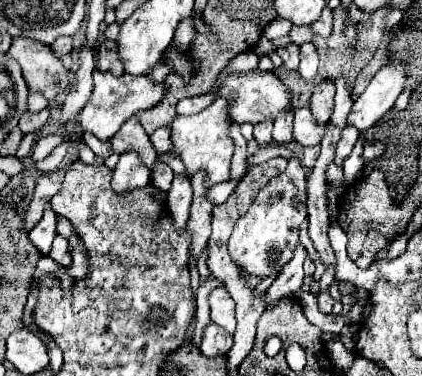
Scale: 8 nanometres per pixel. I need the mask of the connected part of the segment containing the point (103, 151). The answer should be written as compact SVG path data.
M84 132L84 134L82 134L82 140L86 142L86 146L88 146L96 156L108 158L108 156L114 152L114 150L112 150L110 140L98 140L94 134L88 134L88 132Z

